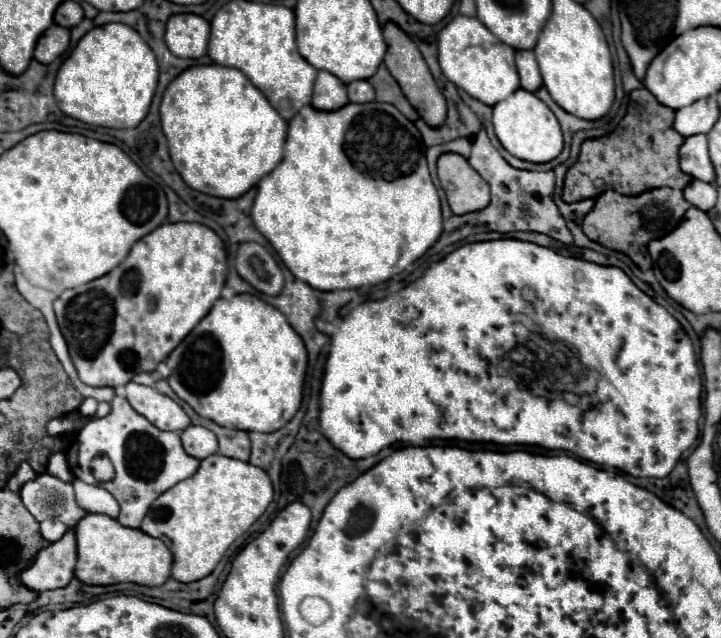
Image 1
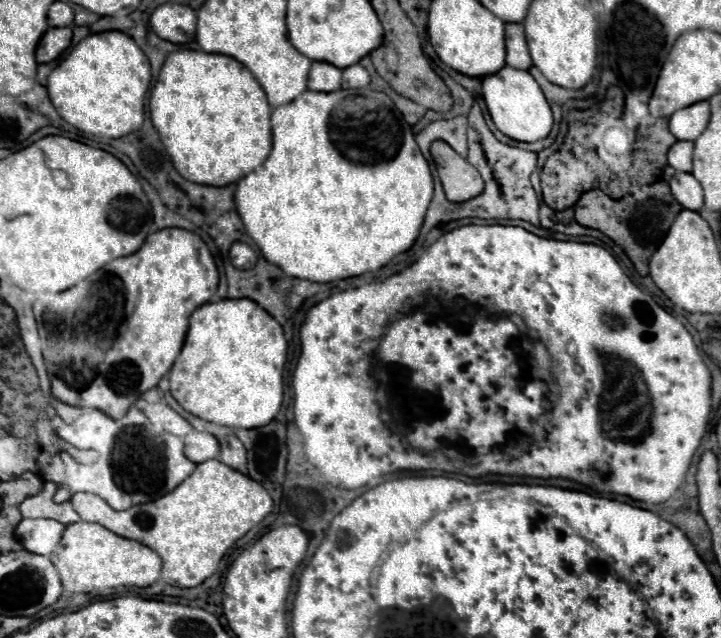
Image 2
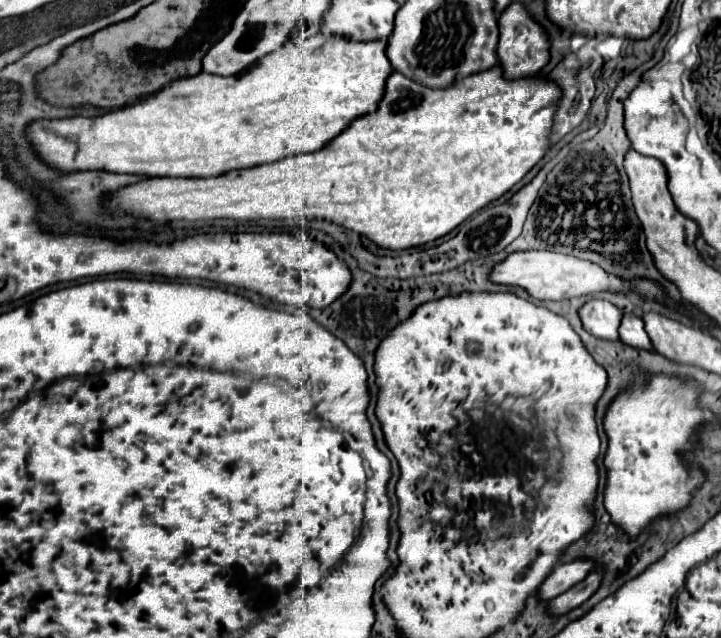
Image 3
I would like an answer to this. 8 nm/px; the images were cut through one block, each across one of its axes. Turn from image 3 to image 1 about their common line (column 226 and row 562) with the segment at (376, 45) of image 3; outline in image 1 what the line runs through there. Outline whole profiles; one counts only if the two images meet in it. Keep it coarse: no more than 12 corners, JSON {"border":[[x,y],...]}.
{"border":[[106,514],[74,526],[88,586],[162,586],[170,550]]}

